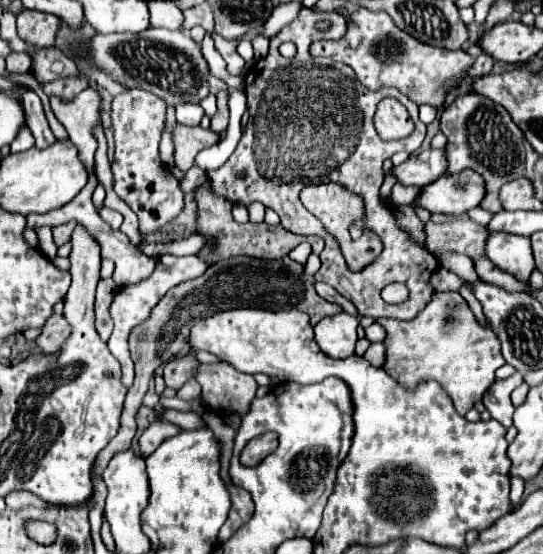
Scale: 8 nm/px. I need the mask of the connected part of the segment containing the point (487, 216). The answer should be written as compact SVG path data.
M474 207L474 209L466 211L466 215L468 215L472 221L482 223L482 225L488 225L488 221L492 219L492 213L490 213L490 211L484 211L484 209L480 209L480 207Z

